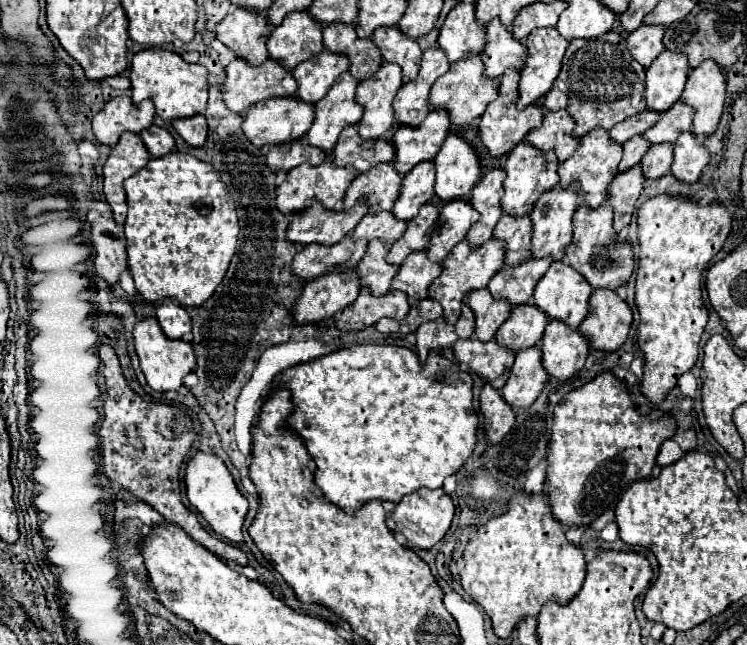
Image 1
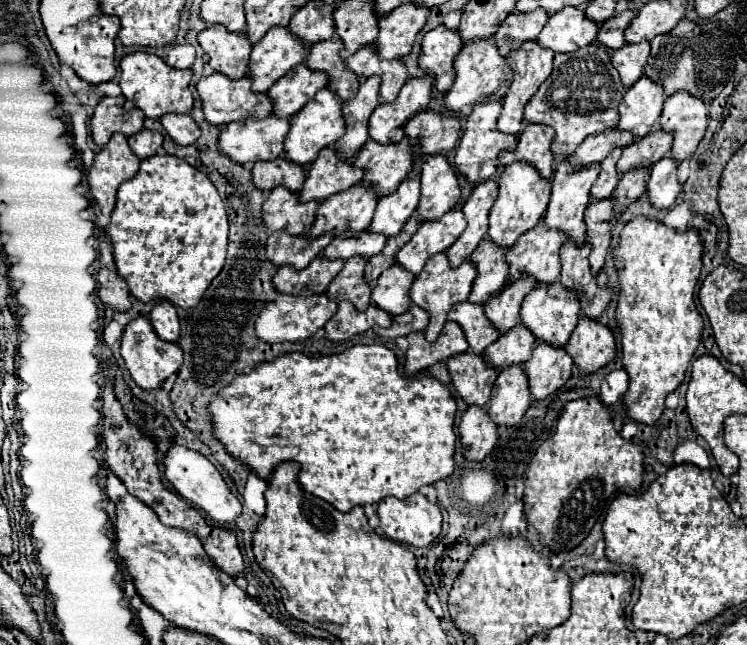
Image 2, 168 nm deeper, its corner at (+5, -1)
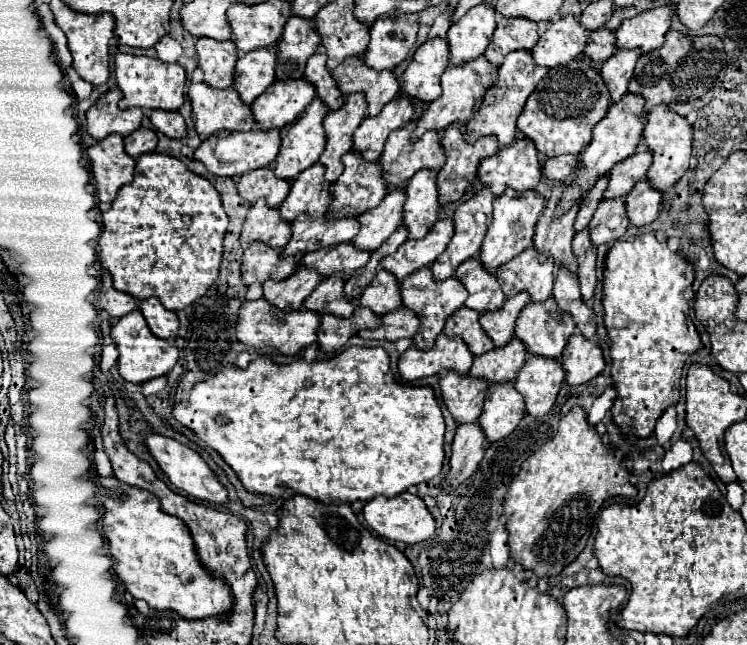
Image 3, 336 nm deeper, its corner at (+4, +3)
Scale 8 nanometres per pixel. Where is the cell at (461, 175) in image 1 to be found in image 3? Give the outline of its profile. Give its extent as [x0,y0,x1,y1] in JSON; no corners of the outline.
[403,169,441,239]

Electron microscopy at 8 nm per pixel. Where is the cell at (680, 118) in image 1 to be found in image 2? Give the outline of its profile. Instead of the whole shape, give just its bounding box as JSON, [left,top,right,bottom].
[616,129,672,175]

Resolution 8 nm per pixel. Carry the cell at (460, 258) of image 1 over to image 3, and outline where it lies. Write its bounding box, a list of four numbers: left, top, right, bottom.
[401,267,465,351]

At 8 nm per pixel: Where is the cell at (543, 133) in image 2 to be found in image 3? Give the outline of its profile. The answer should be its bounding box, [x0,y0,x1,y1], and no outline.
[479,137,541,195]

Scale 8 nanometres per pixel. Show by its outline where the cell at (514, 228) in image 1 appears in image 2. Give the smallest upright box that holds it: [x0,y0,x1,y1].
[468,239,508,305]

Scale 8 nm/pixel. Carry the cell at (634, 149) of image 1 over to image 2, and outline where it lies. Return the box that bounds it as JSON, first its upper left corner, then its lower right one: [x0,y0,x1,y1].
[590,147,622,201]

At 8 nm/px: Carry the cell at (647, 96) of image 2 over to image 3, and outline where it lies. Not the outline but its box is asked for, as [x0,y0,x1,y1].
[557,93,647,215]

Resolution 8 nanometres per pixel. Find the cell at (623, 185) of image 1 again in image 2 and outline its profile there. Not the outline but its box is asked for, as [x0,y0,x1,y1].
[584,199,612,277]

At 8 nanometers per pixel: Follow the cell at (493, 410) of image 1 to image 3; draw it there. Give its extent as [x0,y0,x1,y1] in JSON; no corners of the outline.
[441,423,485,491]

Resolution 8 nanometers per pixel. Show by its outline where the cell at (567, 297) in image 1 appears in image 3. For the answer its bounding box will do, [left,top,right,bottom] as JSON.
[515,297,573,359]

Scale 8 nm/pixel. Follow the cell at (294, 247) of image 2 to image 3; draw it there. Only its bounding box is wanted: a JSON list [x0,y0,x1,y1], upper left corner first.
[243,243,303,285]

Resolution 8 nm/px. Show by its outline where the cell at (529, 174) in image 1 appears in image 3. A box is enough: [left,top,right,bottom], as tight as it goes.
[479,189,547,271]

